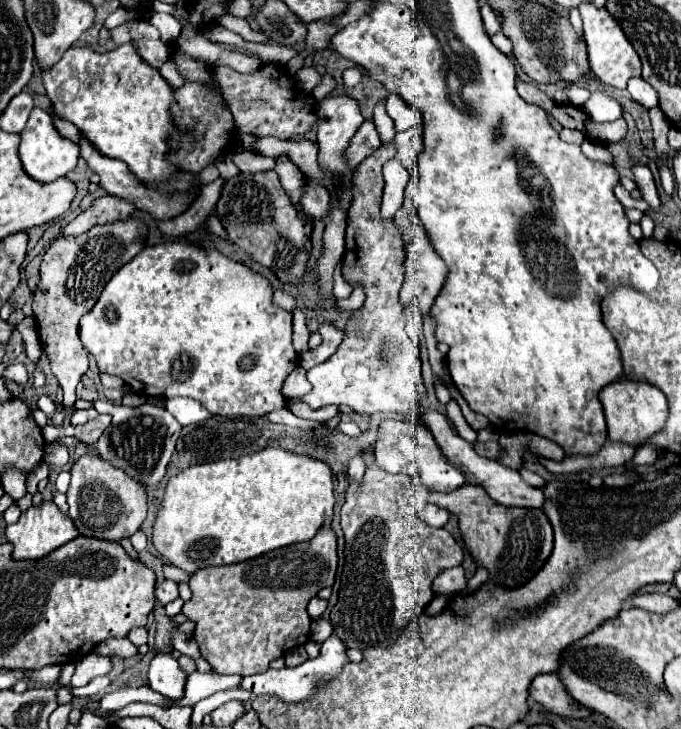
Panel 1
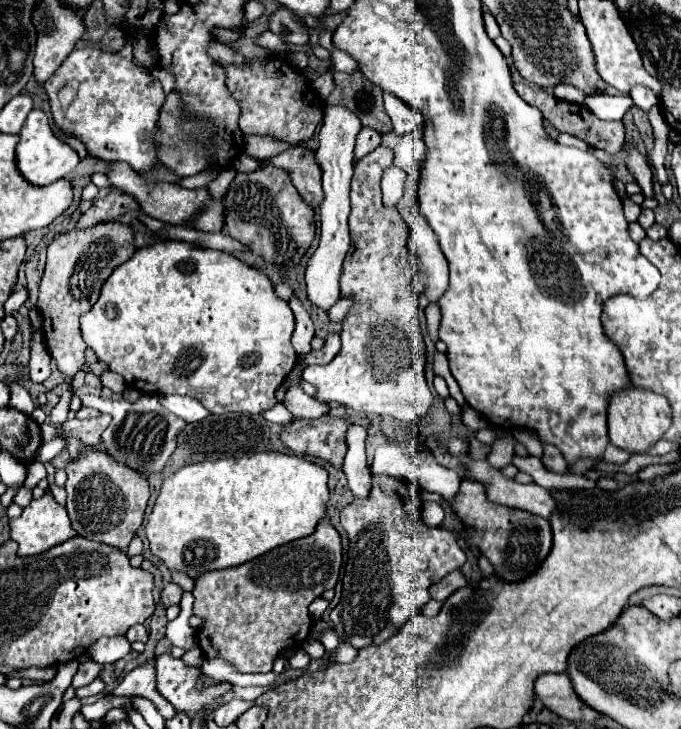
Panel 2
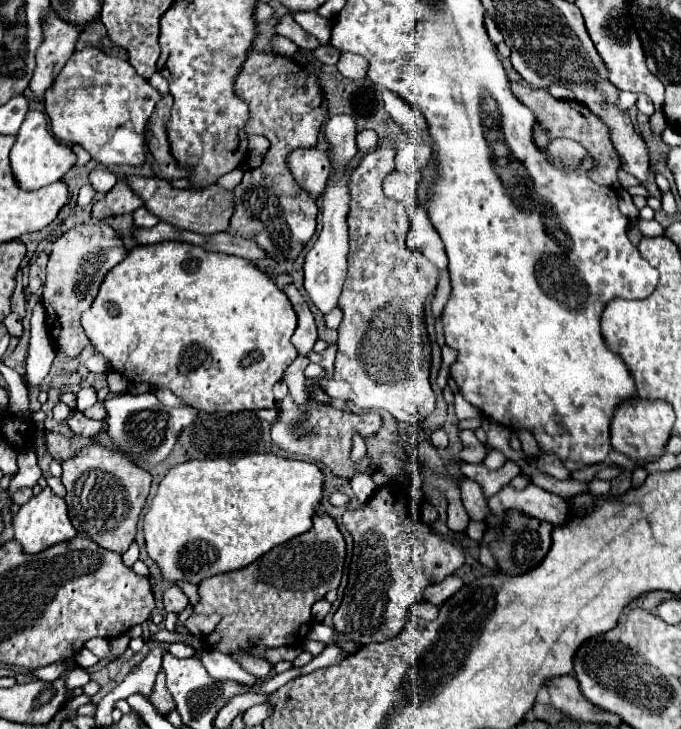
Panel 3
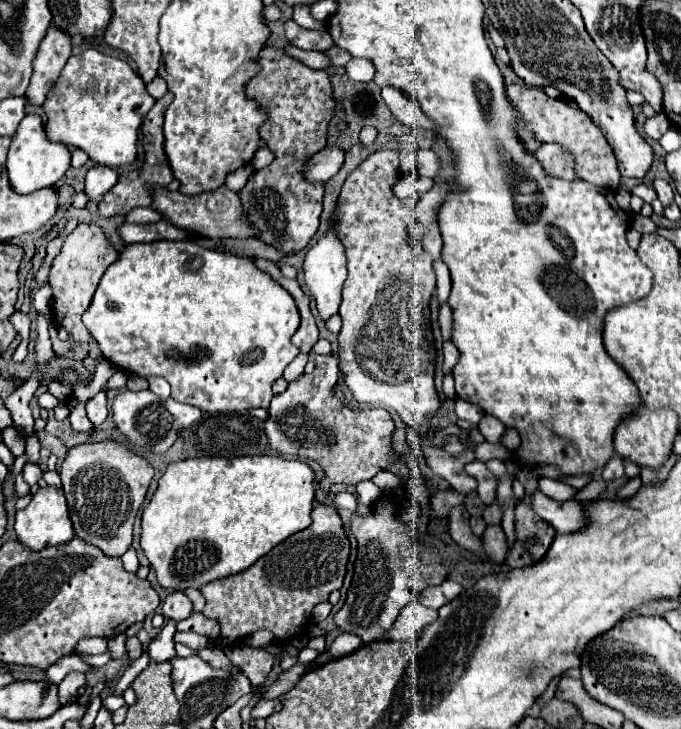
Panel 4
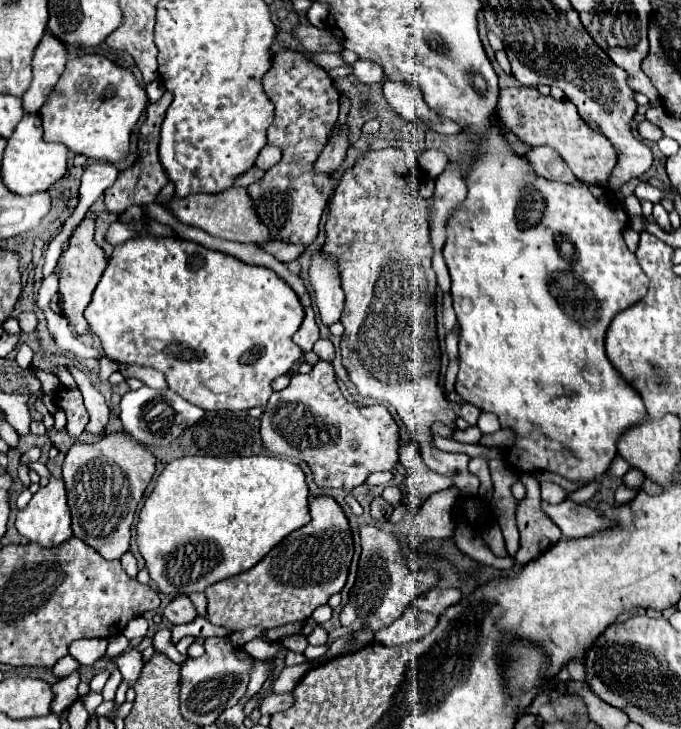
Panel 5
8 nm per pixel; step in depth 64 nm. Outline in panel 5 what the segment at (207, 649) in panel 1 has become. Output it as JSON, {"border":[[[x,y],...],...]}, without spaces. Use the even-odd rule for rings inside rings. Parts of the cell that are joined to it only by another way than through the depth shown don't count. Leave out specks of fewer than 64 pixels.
{"border":[[[332,498],[310,500],[310,524],[288,534],[254,568],[216,582],[204,590],[208,598],[208,620],[216,626],[240,632],[250,626],[280,628],[304,622],[314,608],[342,590],[354,554],[352,532],[342,508]]]}

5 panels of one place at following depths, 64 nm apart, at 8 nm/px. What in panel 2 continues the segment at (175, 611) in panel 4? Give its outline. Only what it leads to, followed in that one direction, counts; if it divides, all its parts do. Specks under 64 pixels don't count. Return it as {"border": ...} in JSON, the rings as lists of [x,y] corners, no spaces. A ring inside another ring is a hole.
{"border":[[[174,582],[166,584],[164,590],[160,592],[160,600],[164,606],[170,606],[170,604],[180,604],[180,598],[182,598],[182,588]]]}

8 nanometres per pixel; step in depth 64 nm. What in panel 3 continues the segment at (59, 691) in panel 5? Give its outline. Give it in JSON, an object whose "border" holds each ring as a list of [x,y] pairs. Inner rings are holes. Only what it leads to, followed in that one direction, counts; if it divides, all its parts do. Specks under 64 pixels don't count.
{"border":[[[78,666],[76,670],[72,670],[70,674],[68,674],[68,692],[66,692],[66,700],[70,698],[70,690],[74,690],[74,688],[82,688],[84,684],[88,684],[90,682],[90,672],[86,670],[86,668],[82,668],[82,666]]]}

